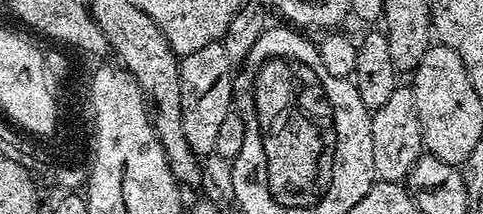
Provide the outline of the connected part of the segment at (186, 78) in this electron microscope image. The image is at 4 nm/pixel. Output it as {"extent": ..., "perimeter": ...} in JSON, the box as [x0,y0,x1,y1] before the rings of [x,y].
{"extent":[180,41,236,157],"perimeter":[[[222,41],[204,45],[204,49],[196,49],[196,53],[181,56],[180,69],[180,113],[184,121],[184,137],[188,137],[188,145],[192,145],[194,154],[209,157],[215,154],[216,137],[219,136],[220,125],[224,117],[232,111],[236,99],[234,80],[236,67],[225,52]]]}

